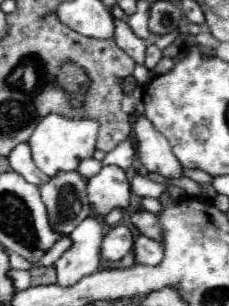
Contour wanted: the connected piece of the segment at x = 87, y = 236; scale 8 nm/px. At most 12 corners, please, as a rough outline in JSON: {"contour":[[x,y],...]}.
{"contour":[[90,215],[54,265],[56,283],[70,287],[98,271],[104,225]]}

